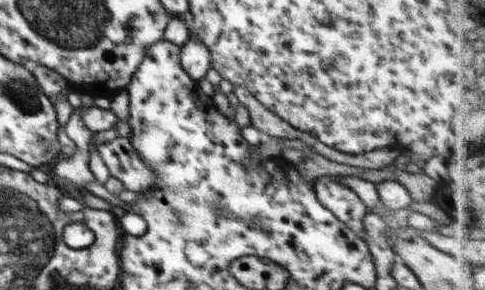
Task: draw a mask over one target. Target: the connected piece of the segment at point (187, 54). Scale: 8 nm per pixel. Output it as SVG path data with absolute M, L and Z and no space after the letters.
M188 40L182 45L181 67L194 82L204 84L207 71L211 69L211 52L201 40Z

